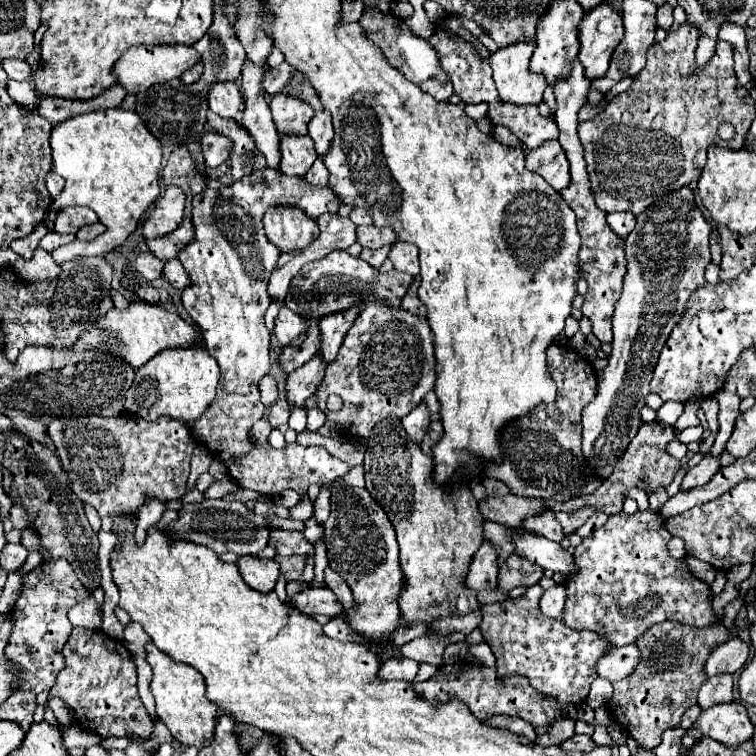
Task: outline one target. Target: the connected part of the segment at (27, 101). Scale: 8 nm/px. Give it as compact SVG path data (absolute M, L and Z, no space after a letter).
M33 76L31 79L27 79L27 81L21 81L21 83L9 81L7 93L11 95L11 99L13 99L17 105L21 105L21 107L25 107L25 109L29 109L29 111L35 111L35 107L37 107L37 97L35 97Z

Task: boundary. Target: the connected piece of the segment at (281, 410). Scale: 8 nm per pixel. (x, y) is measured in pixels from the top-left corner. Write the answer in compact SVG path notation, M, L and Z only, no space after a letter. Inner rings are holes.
M277 399L275 401L275 409L269 409L267 419L269 419L269 423L273 427L287 423L287 419L289 419L289 407L287 407L287 403L283 399Z

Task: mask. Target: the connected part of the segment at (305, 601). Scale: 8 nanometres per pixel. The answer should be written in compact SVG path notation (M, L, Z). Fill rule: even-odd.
M309 587L293 595L291 599L293 599L293 605L305 615L317 613L317 615L337 617L343 611L343 605L339 603L337 595L327 587Z

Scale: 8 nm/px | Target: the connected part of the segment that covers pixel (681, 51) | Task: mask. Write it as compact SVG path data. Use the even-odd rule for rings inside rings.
M685 21L685 23L673 23L671 29L667 31L667 37L665 41L661 43L653 43L647 51L647 63L645 67L641 69L641 73L633 79L633 85L625 91L625 93L619 93L611 99L611 103L591 121L581 121L577 131L579 131L579 139L581 139L581 145L585 147L585 161L587 161L587 171L589 171L589 179L591 179L591 187L593 187L593 193L595 193L595 201L599 205L601 211L605 213L613 213L613 211L629 211L633 215L641 215L653 201L657 201L659 197L663 197L665 193L671 193L675 189L681 189L681 187L687 187L691 181L697 181L701 177L701 171L705 167L705 161L707 161L707 149L711 145L717 145L717 147L725 147L725 149L743 149L745 145L745 139L747 139L747 133L749 133L749 127L751 127L751 121L755 119L755 107L753 107L753 99L749 95L749 91L745 87L739 85L737 81L737 75L733 71L733 45L725 43L725 41L717 41L717 51L713 55L713 59L703 67L703 69L697 69L695 65L695 49L697 49L697 41L699 41L699 27ZM723 121L729 121L735 131L737 131L737 137L729 143L721 141L717 137L717 127L723 123Z

